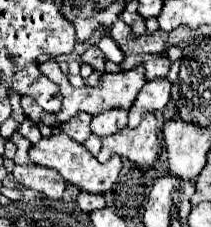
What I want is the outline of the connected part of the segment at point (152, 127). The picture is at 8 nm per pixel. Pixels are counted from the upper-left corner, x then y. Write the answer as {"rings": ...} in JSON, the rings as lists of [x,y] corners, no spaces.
{"rings":[[[146,113],[142,123],[136,129],[122,129],[110,137],[102,139],[102,149],[98,161],[106,163],[112,155],[130,159],[138,165],[150,165],[160,155],[162,143],[158,139],[158,121],[154,113]]]}

